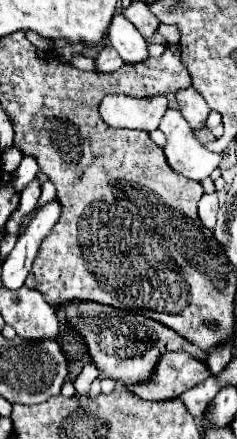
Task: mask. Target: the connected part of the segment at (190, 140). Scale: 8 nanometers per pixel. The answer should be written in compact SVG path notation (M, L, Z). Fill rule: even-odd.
M169 109L161 119L159 130L167 137L163 153L175 173L193 181L201 181L219 167L221 155L211 153L195 139L191 127L179 111Z

